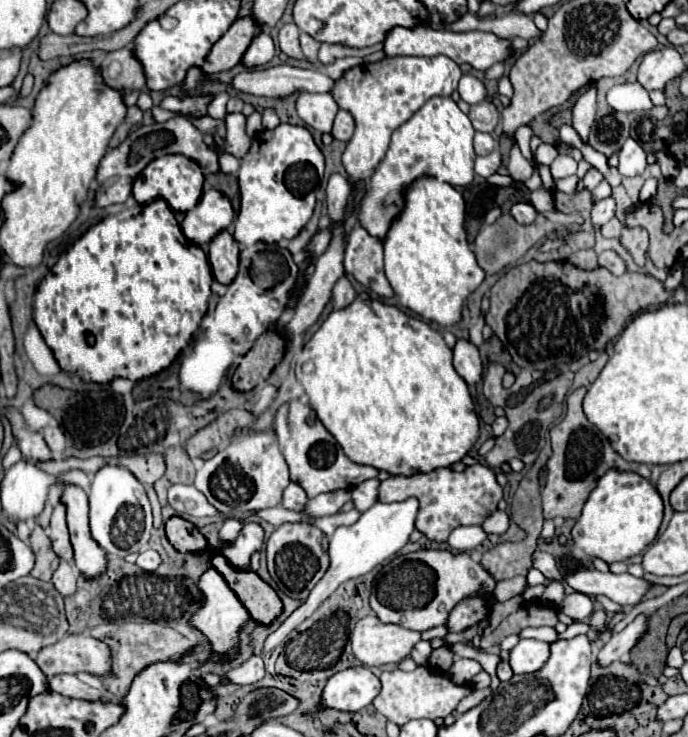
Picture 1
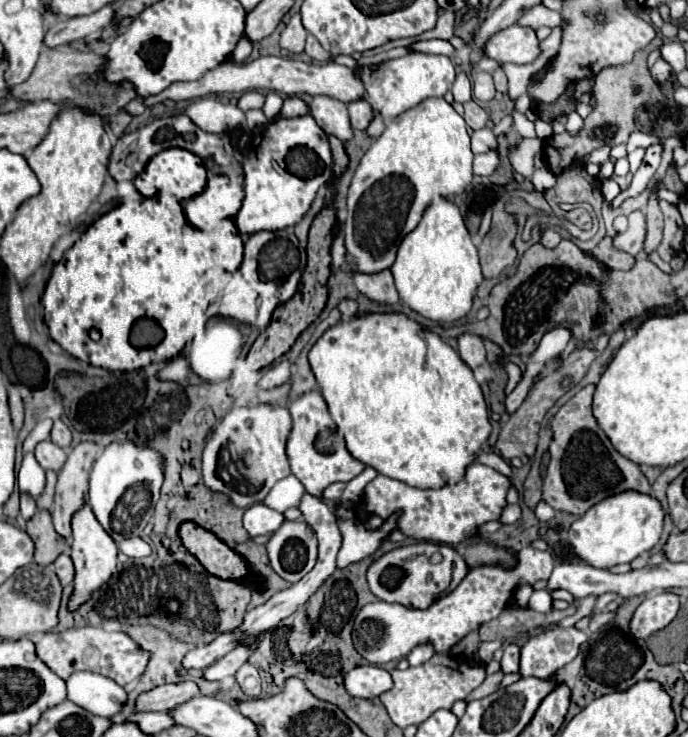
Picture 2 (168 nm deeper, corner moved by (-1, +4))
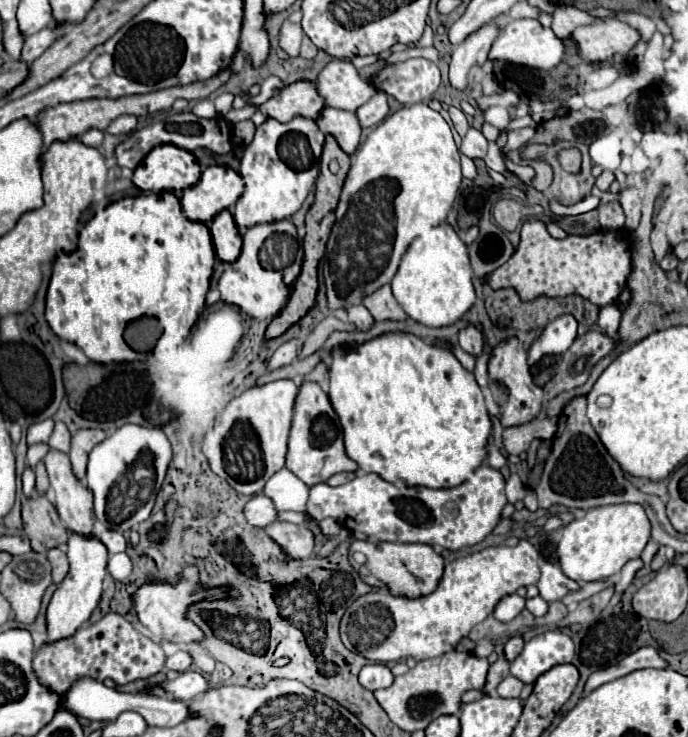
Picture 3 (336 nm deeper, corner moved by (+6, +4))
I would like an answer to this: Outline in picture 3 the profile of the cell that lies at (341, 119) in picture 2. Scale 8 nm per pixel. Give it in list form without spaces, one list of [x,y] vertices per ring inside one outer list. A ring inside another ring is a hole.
[[[324,107],[316,117],[316,125],[324,135],[332,135],[348,155],[356,151],[360,143],[360,125],[354,113]]]

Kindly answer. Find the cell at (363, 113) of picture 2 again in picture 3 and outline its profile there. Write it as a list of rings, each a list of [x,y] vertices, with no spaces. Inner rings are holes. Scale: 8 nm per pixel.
[[[376,93],[368,103],[356,109],[356,119],[362,127],[374,127],[388,115],[388,101],[384,93]]]

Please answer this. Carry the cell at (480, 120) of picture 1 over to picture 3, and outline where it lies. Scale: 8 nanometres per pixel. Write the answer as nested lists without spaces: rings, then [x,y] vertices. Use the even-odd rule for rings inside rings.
[[[450,107],[448,111],[450,111],[450,117],[452,117],[452,125],[454,125],[454,129],[464,137],[466,131],[470,129],[468,119],[466,119],[466,113],[464,113],[460,107]]]

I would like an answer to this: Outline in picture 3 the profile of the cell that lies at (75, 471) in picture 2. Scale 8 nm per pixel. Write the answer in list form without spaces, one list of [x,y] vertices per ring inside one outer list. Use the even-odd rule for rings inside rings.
[[[82,429],[72,437],[72,445],[70,445],[70,463],[72,463],[72,473],[76,479],[84,481],[86,477],[86,461],[88,461],[88,453],[92,451],[94,445],[98,445],[104,439],[104,431],[100,429]]]

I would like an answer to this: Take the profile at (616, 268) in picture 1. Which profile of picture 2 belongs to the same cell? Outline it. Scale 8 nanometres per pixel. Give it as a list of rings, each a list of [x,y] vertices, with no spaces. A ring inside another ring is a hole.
[[[641,211],[629,213],[629,227],[625,233],[615,235],[615,247],[631,255],[639,255],[645,239],[645,217]]]

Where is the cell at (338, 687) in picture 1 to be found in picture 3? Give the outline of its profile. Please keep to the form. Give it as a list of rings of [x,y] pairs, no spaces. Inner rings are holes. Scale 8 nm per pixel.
[[[370,663],[358,673],[358,683],[368,691],[390,687],[392,681],[394,681],[394,677],[392,677],[390,669],[386,665],[378,665],[378,663]]]

